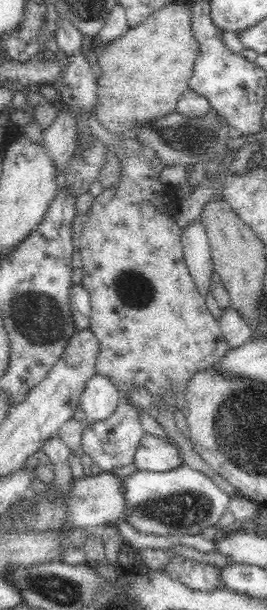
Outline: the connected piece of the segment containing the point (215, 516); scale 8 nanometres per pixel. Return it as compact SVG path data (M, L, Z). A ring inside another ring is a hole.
M187 464L167 472L149 472L145 470L133 471L120 482L122 497L125 501L125 513L122 520L130 524L139 534L167 535L196 535L203 528L217 524L219 517L227 511L229 496L222 491L211 477L189 468Z

